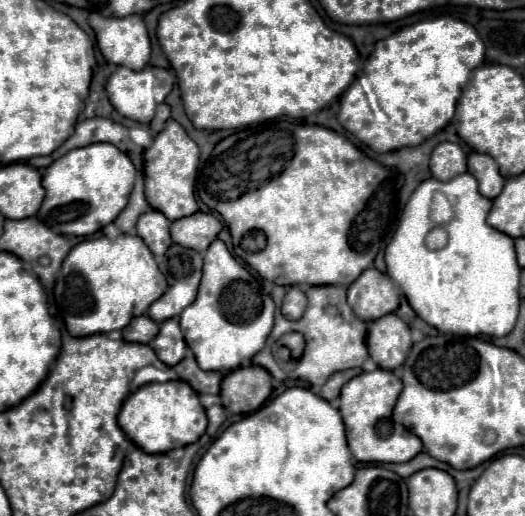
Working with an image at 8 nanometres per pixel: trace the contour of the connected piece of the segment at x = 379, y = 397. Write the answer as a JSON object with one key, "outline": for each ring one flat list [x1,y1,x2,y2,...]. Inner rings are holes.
{"outline":[[377,368,373,372,363,372,359,376,355,376,353,380,349,380,343,388,339,398,329,402,335,410,341,412,343,416,343,422,345,422,345,430,347,430,347,439,345,433,345,440,349,444,349,450,353,454,353,458,357,462,385,462,385,464,401,464,401,462,409,462,411,458,415,458,421,450,423,450,423,444,417,436,413,436,413,432,405,430,403,426,397,426,391,418,391,412,393,412,393,406,397,402,397,396,401,394,401,380,389,372,389,370,383,370,383,368]]}

